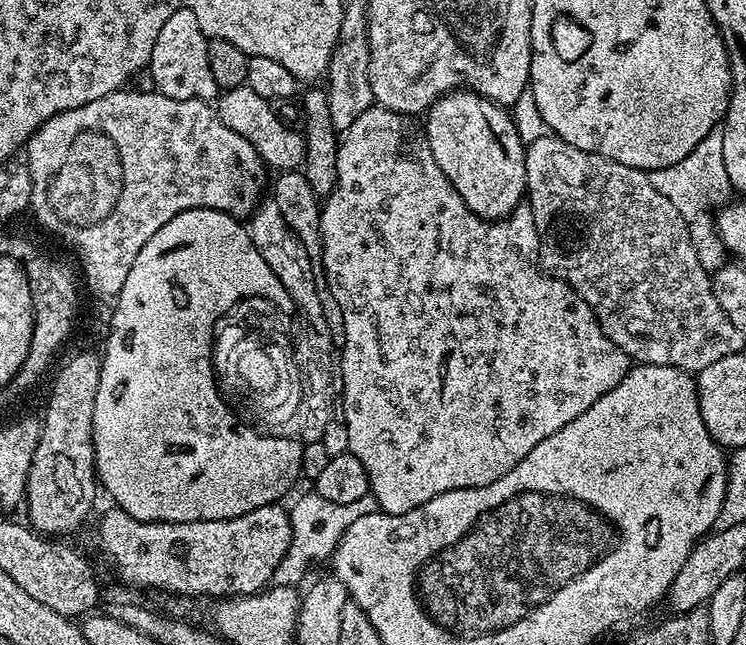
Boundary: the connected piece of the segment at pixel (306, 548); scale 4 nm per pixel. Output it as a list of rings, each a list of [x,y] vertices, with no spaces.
[[[308,490],[305,496],[298,497],[288,508],[292,537],[290,546],[276,571],[275,583],[280,586],[299,585],[299,580],[307,574],[308,567],[315,560],[327,561],[331,557],[346,529],[354,522],[358,522],[358,518],[375,511],[377,511],[376,499],[371,494],[358,498],[358,502],[345,504],[326,502],[326,498],[319,496],[315,490]]]

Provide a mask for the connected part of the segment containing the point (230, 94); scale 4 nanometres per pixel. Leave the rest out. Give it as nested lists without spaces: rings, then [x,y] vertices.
[[[247,83],[221,91],[214,107],[220,121],[226,126],[230,126],[230,130],[234,130],[234,134],[242,134],[242,138],[246,138],[246,142],[250,142],[250,146],[254,146],[254,150],[258,150],[258,154],[269,169],[296,170],[303,165],[303,135],[295,128],[282,126],[282,122],[278,122],[278,118],[274,118],[271,103],[263,100],[258,94],[254,94],[254,90],[250,90]]]

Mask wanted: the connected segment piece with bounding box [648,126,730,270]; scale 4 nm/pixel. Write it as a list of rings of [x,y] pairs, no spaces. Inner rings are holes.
[[[717,126],[682,158],[682,162],[674,162],[674,166],[665,168],[653,168],[648,172],[648,181],[662,194],[662,198],[670,198],[670,203],[678,209],[682,216],[689,234],[694,234],[692,245],[698,254],[698,262],[707,270],[715,270],[725,263],[726,249],[716,233],[716,222],[714,213],[729,199],[730,185],[726,174],[726,162],[722,158],[722,138],[724,137],[723,127]],[[728,196],[728,197],[727,197]],[[696,218],[704,220],[704,240],[698,240],[698,230],[694,232]],[[698,246],[700,248],[698,249]],[[725,256],[725,257],[724,257]]]

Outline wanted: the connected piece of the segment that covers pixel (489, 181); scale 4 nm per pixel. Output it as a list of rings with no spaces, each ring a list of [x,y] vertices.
[[[457,90],[435,97],[426,109],[427,116],[428,121],[423,121],[422,127],[434,154],[434,162],[438,162],[442,174],[450,178],[454,190],[473,214],[482,217],[483,220],[502,220],[521,207],[526,196],[526,145],[521,140],[511,115],[501,105],[492,103],[474,91]]]

